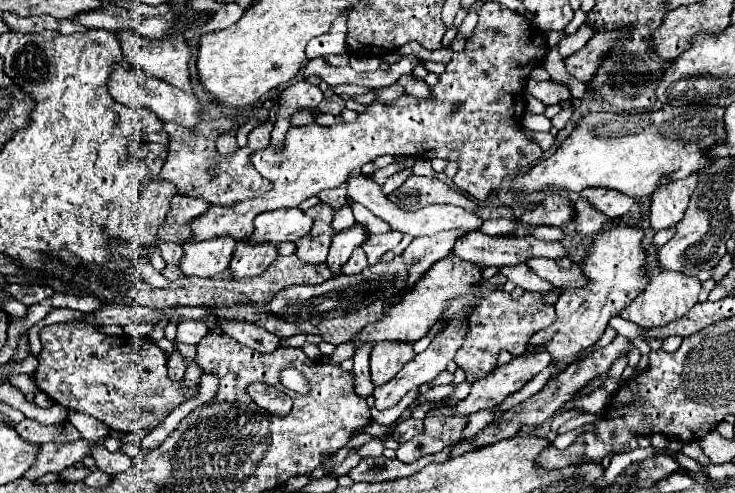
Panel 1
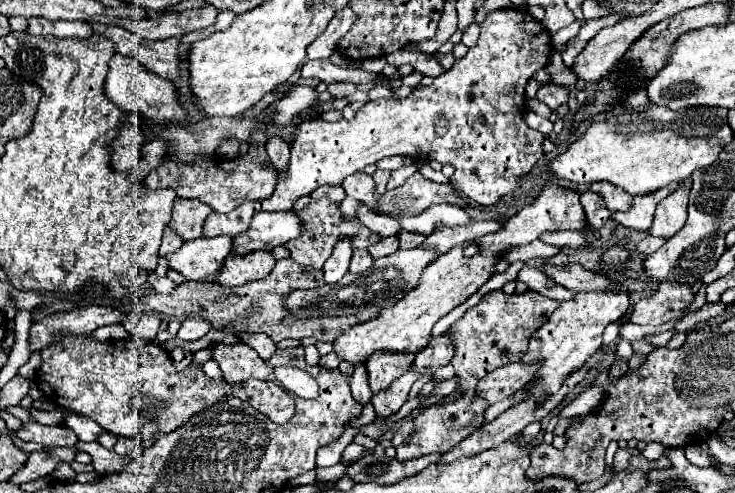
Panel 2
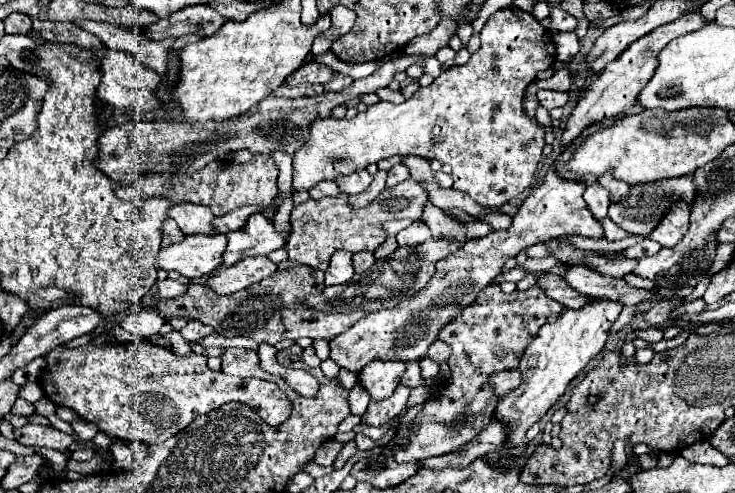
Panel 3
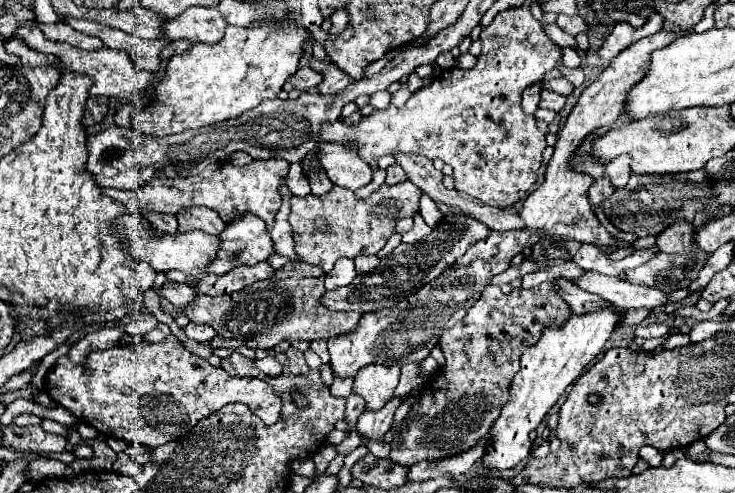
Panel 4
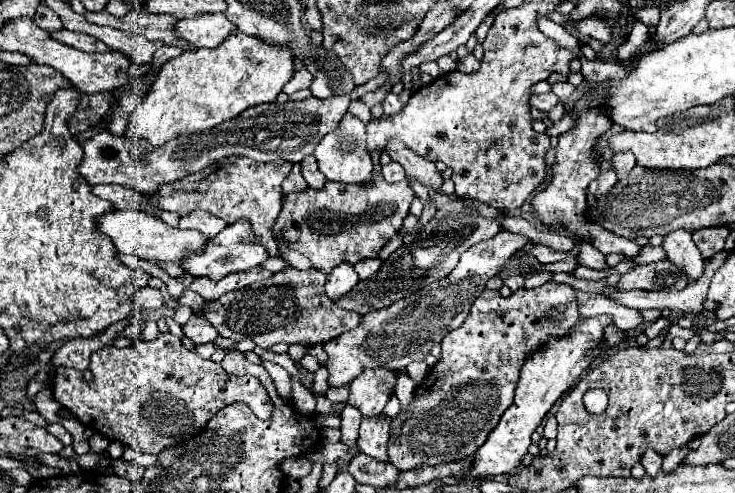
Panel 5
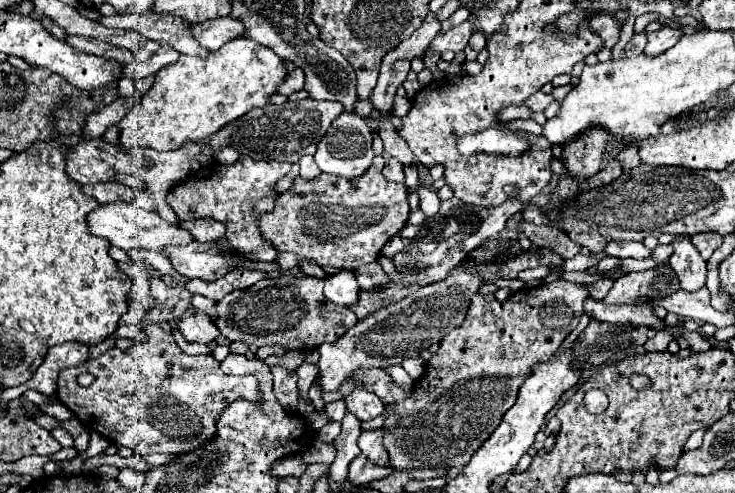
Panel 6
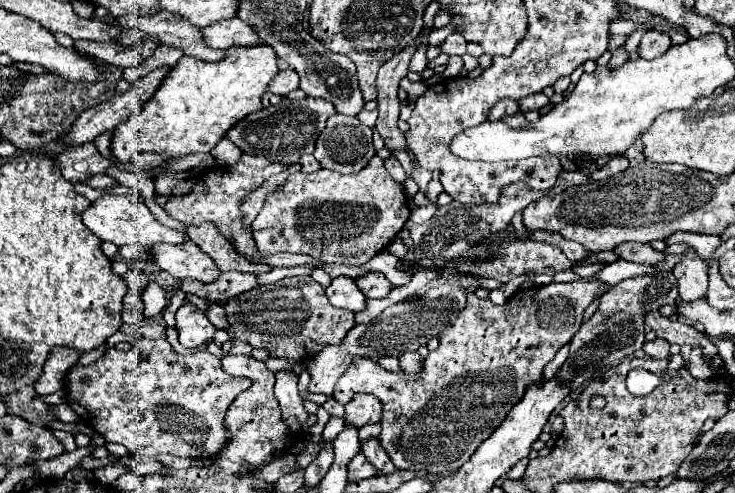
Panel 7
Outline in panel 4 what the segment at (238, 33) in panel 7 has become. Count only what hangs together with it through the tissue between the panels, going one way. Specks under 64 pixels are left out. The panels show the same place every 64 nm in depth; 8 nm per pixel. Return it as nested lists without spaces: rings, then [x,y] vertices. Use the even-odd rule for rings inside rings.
[[[188,8],[184,16],[164,24],[166,40],[188,40],[192,44],[218,44],[228,22],[216,8]]]

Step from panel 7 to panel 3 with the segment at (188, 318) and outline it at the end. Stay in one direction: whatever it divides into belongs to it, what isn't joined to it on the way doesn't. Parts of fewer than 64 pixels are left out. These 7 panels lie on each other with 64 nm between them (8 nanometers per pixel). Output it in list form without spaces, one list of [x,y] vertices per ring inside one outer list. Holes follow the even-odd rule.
[[[188,320],[188,324],[180,330],[180,334],[182,334],[188,342],[196,342],[196,340],[202,340],[204,336],[212,334],[212,326],[200,324],[200,322],[196,322],[196,320]]]

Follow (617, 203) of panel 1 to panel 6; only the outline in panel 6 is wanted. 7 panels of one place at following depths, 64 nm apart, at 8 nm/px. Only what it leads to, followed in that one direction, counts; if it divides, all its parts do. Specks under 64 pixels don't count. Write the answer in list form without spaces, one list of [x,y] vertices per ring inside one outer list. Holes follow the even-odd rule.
[[[630,146],[630,148],[626,148],[626,150],[620,150],[618,160],[624,164],[624,172],[628,172],[630,168],[634,168],[634,166],[638,166],[638,164],[640,164],[638,148],[636,148],[636,146]]]

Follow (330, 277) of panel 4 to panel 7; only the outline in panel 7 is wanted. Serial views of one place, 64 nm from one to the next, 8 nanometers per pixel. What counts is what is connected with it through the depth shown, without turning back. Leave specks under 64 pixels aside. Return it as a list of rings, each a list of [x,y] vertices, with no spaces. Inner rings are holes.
[[[346,276],[334,278],[332,284],[326,288],[326,296],[330,304],[336,308],[344,308],[350,312],[366,310],[364,294],[356,288],[356,282],[352,278],[346,278]]]

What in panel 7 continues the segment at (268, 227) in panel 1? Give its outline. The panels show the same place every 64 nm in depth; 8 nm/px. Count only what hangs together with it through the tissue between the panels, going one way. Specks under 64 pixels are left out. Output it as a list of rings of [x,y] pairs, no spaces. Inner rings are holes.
[[[184,240],[180,244],[154,244],[148,254],[152,254],[152,262],[172,274],[174,278],[194,278],[198,282],[212,282],[220,276],[220,270],[192,240]]]

